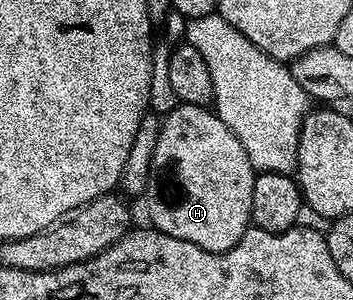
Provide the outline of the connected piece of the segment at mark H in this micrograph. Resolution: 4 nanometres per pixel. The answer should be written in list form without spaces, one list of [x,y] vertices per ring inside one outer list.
[[[181,102],[165,114],[160,125],[144,196],[150,210],[149,222],[155,231],[163,231],[168,233],[168,237],[176,237],[180,241],[192,241],[192,245],[200,245],[200,249],[205,251],[232,249],[246,228],[251,226],[255,174],[252,161],[248,161],[248,153],[244,153],[244,145],[240,145],[236,133],[220,121],[217,112],[207,106]]]

